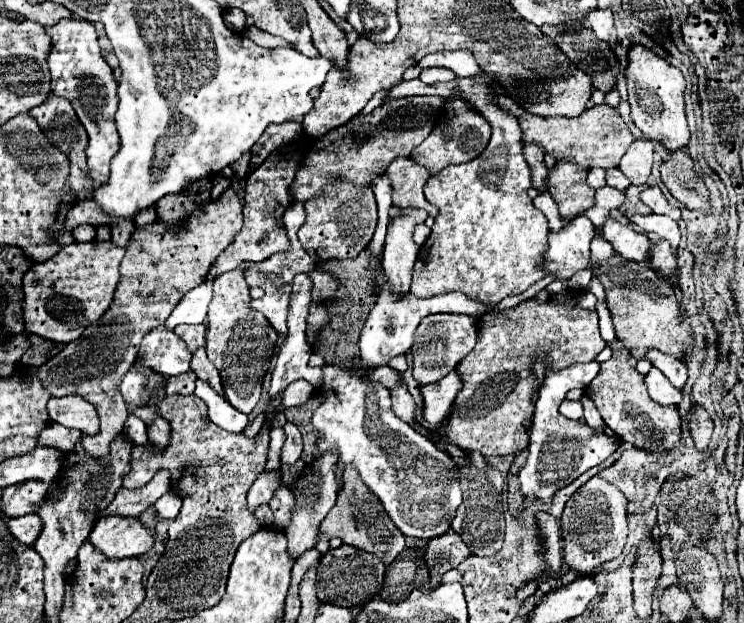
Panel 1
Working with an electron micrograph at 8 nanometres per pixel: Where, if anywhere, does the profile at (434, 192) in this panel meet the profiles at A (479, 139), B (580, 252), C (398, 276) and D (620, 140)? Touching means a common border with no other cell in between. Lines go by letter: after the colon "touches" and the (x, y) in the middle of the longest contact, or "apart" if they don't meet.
A: touches (484, 147)
B: touches (544, 253)
C: touches (413, 269)
D: touches (511, 113)

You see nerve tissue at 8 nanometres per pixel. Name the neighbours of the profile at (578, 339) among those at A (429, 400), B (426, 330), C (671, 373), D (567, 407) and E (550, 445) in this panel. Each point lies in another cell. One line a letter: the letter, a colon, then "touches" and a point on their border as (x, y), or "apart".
A: touches (453, 400)
B: touches (472, 347)
C: apart
D: apart
E: touches (560, 369)

